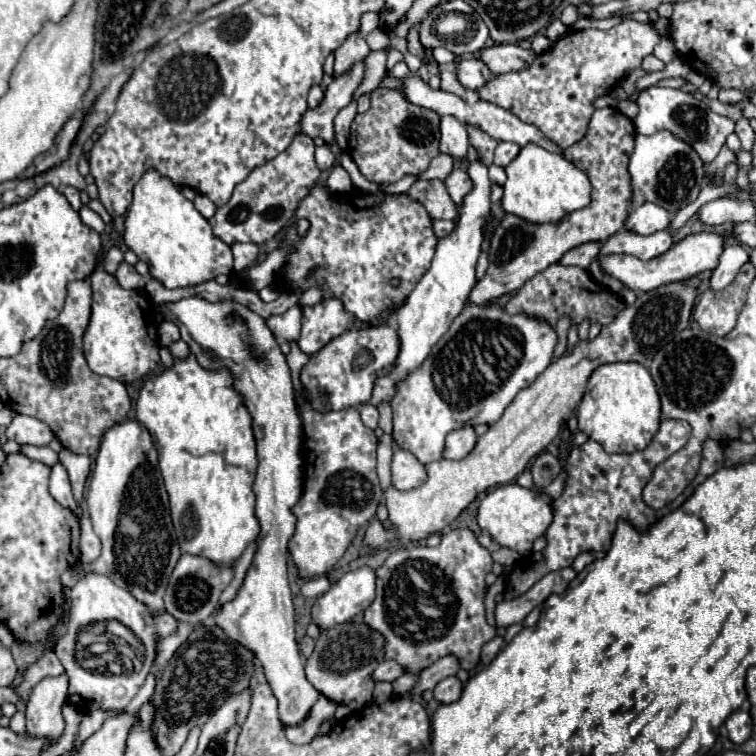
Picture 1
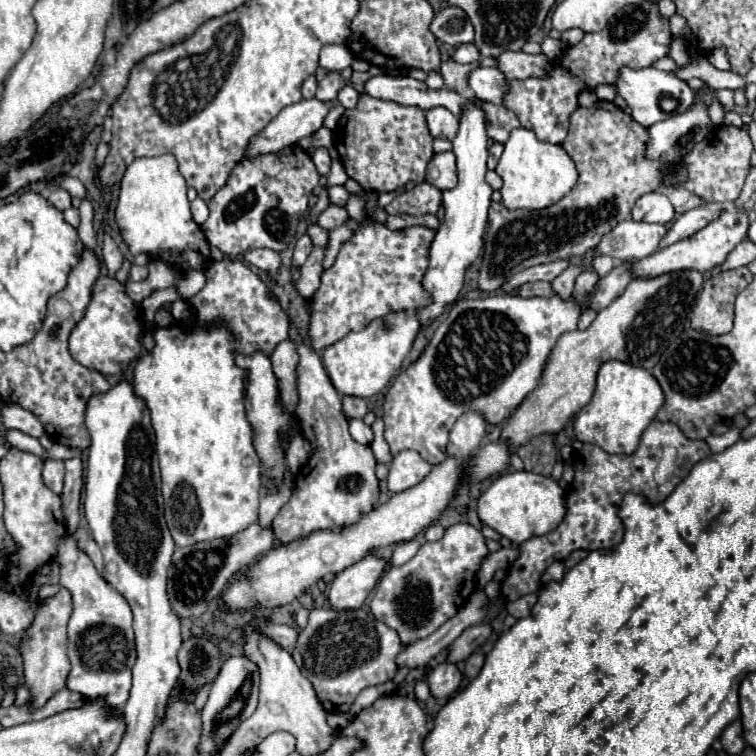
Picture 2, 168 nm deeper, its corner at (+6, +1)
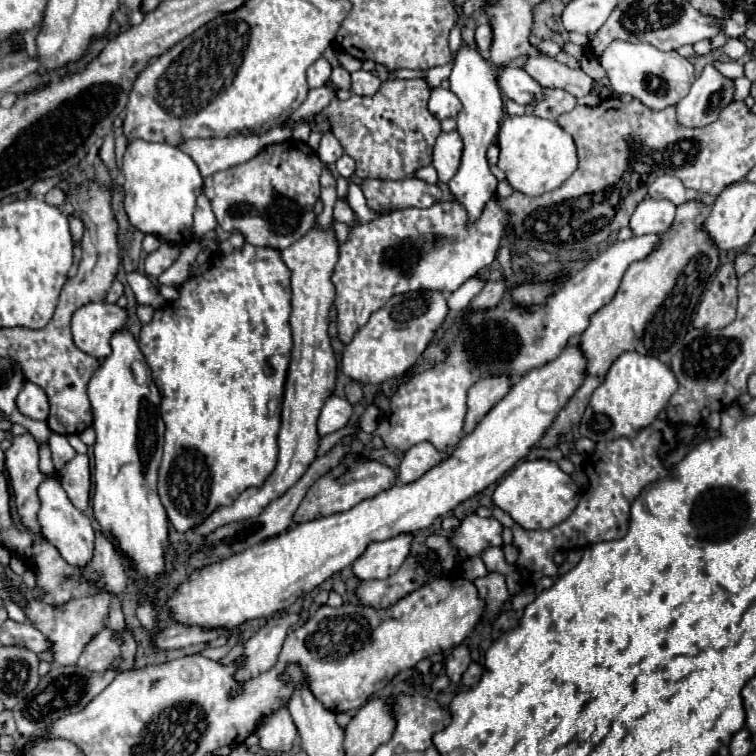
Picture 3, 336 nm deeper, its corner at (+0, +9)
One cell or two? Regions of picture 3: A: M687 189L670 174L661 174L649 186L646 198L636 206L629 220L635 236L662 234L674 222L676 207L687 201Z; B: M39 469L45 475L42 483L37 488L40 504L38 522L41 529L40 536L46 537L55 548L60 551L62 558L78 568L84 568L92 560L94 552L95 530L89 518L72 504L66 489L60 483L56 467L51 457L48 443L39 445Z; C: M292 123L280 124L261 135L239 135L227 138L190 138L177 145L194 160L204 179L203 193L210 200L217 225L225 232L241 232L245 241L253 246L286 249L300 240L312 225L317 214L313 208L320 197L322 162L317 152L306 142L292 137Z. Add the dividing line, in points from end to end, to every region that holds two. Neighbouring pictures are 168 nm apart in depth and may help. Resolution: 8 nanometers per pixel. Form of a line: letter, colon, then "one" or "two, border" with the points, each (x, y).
A: two, border (647, 195), (669, 199), (676, 206)
B: one
C: two, border (291, 138), (266, 145), (250, 159), (220, 171), (215, 171), (206, 177)

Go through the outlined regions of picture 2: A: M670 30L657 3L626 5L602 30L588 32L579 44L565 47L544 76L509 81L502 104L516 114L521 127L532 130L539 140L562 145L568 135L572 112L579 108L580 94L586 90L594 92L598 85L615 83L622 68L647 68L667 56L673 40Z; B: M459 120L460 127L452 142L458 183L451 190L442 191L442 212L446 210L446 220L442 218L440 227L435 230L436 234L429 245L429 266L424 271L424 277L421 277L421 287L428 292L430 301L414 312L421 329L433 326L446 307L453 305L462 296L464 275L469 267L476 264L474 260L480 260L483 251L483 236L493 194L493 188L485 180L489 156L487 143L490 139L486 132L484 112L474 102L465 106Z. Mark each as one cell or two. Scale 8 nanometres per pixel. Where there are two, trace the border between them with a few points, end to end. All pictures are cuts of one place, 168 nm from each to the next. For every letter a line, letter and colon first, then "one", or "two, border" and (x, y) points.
A: one
B: one

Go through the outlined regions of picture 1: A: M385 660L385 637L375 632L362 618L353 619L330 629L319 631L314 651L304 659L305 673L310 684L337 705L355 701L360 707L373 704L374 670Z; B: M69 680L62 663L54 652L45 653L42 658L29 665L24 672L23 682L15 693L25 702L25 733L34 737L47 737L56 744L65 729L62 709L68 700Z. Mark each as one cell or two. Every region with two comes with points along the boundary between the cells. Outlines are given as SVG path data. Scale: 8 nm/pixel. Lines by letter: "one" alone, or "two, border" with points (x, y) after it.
A: one
B: two, border (64, 672), (56, 676), (45, 676), (42, 678), (31, 689), (26, 702)

